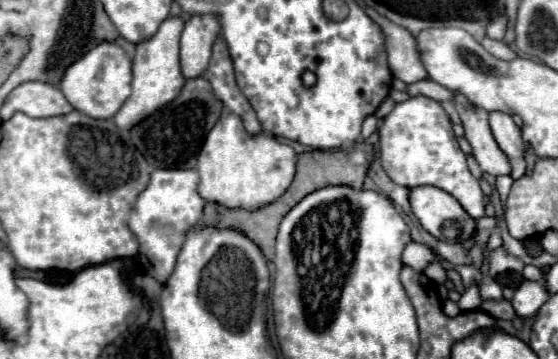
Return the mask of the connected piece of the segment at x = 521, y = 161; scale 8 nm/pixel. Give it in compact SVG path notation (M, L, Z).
M489 112L489 124L491 124L493 136L495 136L499 148L511 160L511 166L513 166L511 178L515 178L515 180L521 178L525 174L525 158L523 158L525 146L521 140L521 130L513 122L513 118L503 112Z

